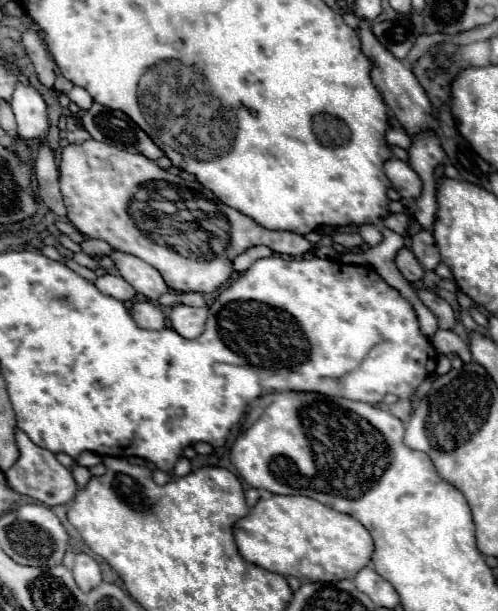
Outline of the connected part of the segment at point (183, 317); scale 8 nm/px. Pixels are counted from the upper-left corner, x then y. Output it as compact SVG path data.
M183 304L173 306L173 310L169 314L173 330L189 340L197 338L203 332L205 318L207 318L207 308L191 308L191 306L183 306Z

